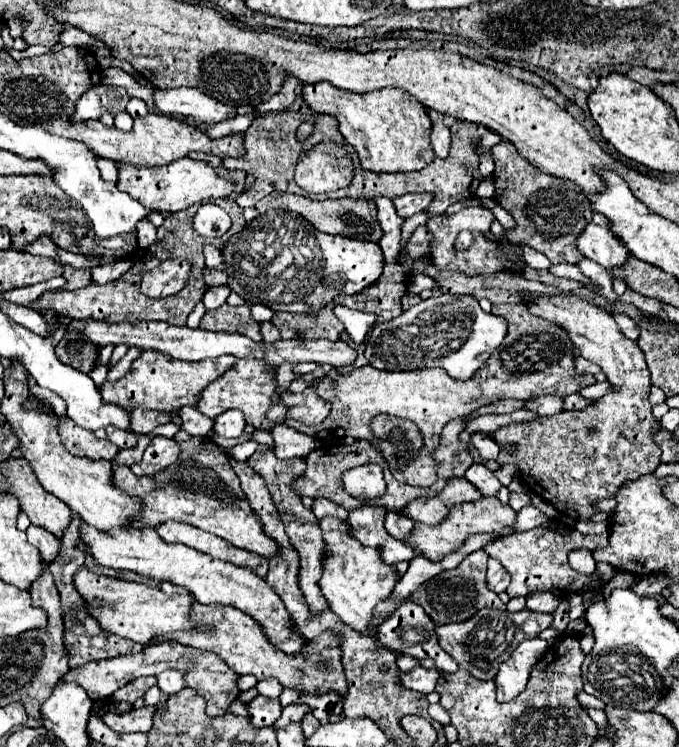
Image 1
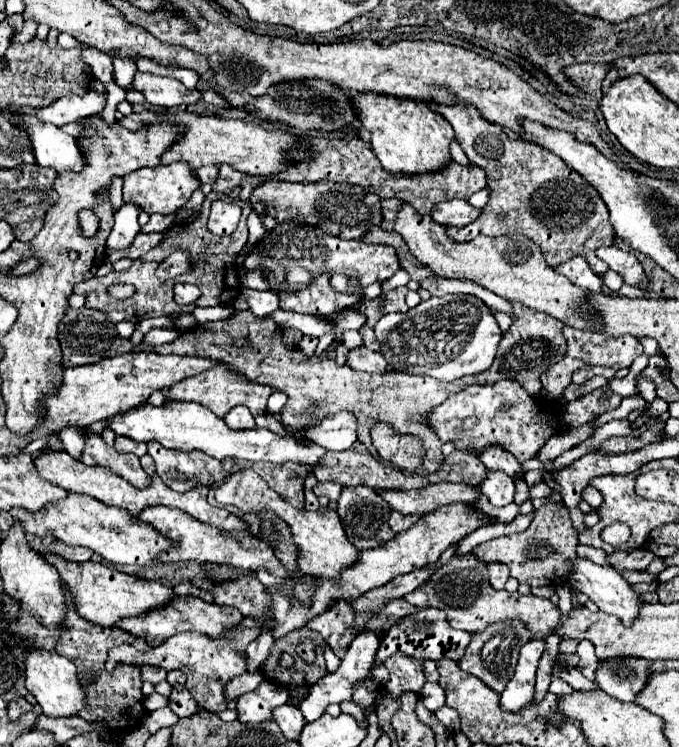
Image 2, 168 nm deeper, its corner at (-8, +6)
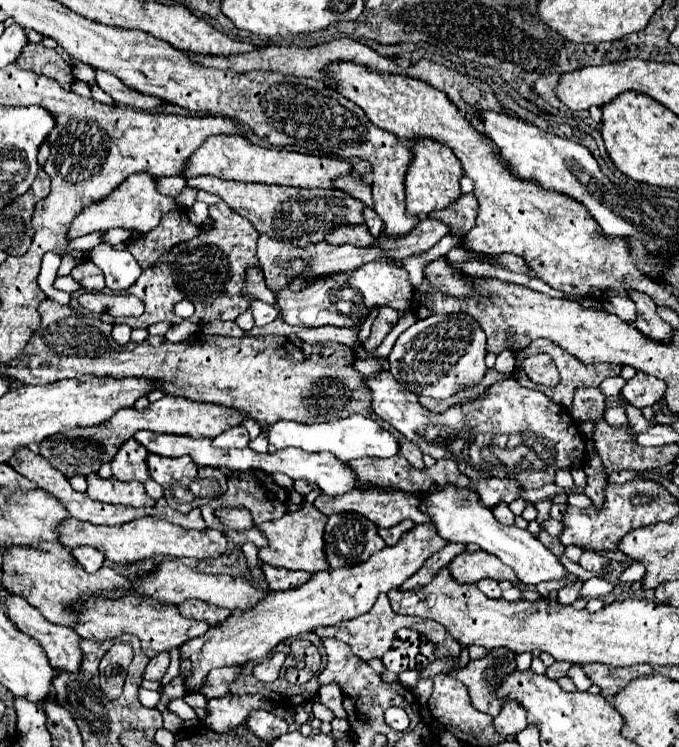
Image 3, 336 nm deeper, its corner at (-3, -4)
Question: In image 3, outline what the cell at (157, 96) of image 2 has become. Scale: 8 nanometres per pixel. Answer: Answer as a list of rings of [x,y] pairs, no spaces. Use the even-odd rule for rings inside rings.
[[[97,71],[97,85],[105,93],[109,93],[119,105],[133,107],[133,109],[139,109],[139,111],[151,111],[151,109],[155,109],[155,107],[159,107],[159,105],[165,103],[161,99],[143,95],[143,93],[135,91],[133,87],[127,87],[121,79],[117,79],[115,75],[105,73],[105,71]]]

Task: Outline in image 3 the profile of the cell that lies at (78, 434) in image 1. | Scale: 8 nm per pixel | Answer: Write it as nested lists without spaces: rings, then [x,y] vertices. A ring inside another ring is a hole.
[[[97,473],[87,475],[87,495],[95,501],[103,503],[121,503],[121,505],[131,505],[131,507],[149,507],[155,505],[155,499],[151,499],[145,493],[143,483],[123,483],[115,477],[103,479]]]

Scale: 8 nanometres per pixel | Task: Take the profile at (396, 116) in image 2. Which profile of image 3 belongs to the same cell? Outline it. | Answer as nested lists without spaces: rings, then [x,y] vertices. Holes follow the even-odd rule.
[[[407,139],[407,147],[411,149],[411,163],[405,173],[405,195],[407,195],[407,213],[409,215],[427,215],[435,209],[445,209],[459,195],[459,179],[463,177],[463,169],[459,159],[451,147],[443,143],[435,143],[435,139]]]

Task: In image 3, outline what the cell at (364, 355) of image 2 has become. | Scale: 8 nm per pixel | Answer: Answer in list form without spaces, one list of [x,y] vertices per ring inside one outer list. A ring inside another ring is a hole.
[[[379,369],[371,377],[363,377],[363,381],[373,395],[373,411],[383,421],[391,423],[411,443],[419,445],[423,455],[455,461],[459,471],[473,481],[509,477],[525,483],[525,489],[539,489],[553,483],[559,469],[573,469],[585,463],[585,437],[577,421],[573,421],[565,407],[553,403],[541,391],[519,385],[515,379],[495,383],[483,395],[467,399],[467,403],[457,403],[445,413],[433,413],[421,407],[417,395],[391,379],[389,371]],[[497,435],[523,435],[523,443],[515,453],[507,453],[491,445]]]

